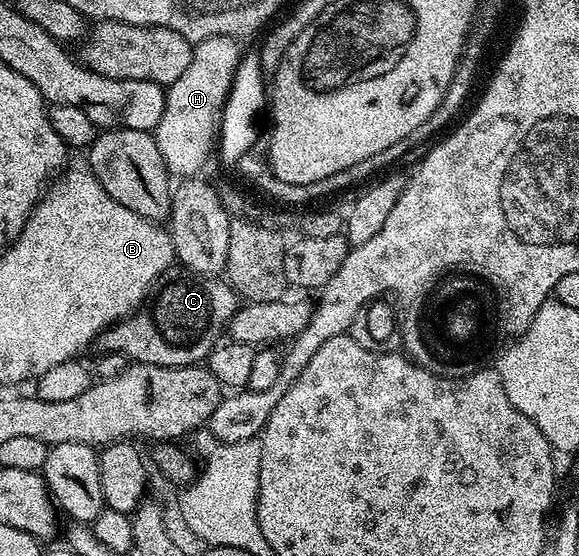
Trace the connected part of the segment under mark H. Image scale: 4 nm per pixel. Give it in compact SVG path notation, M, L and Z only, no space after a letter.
M211 37L205 41L195 42L190 59L190 67L182 71L181 77L174 79L174 83L167 86L164 95L164 110L162 119L158 119L154 136L158 143L158 151L166 163L169 174L176 179L187 179L197 176L200 168L208 161L208 156L213 156L214 146L218 141L218 130L223 115L224 104L230 95L232 80L240 63L242 49L239 49L235 37Z

